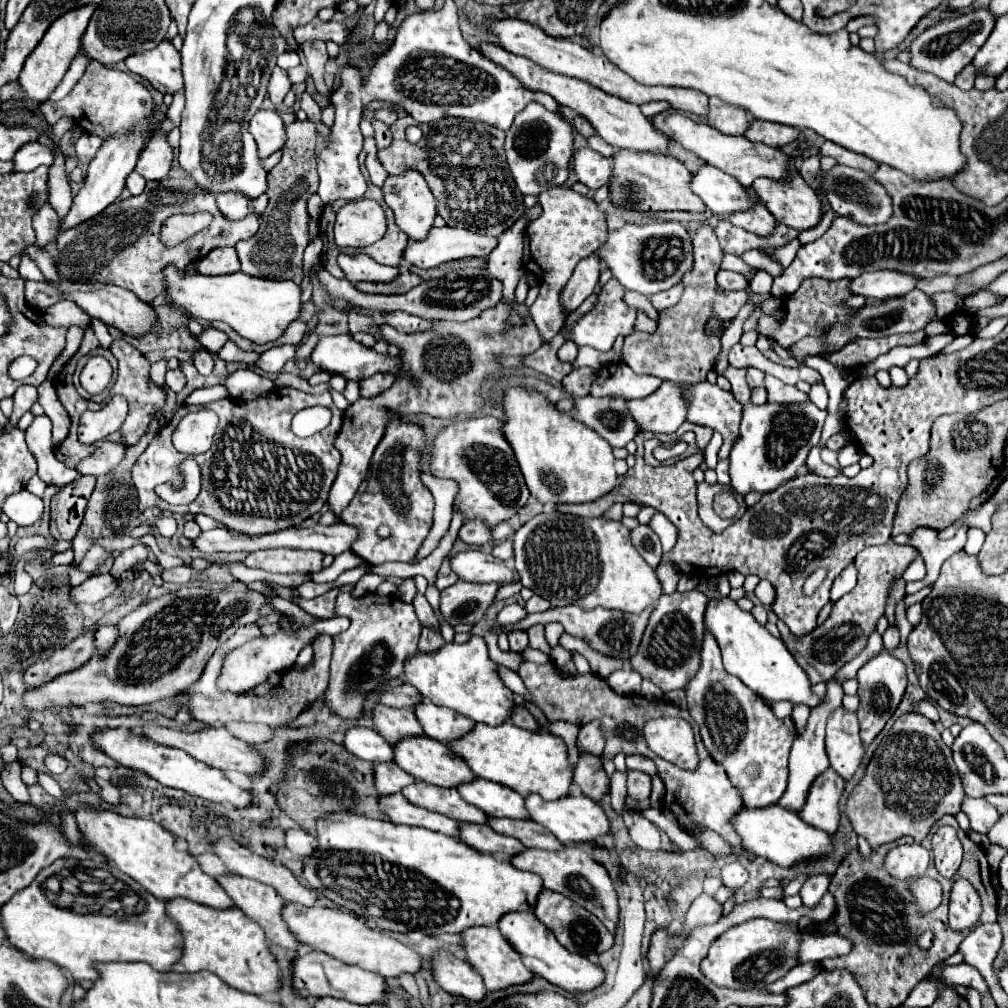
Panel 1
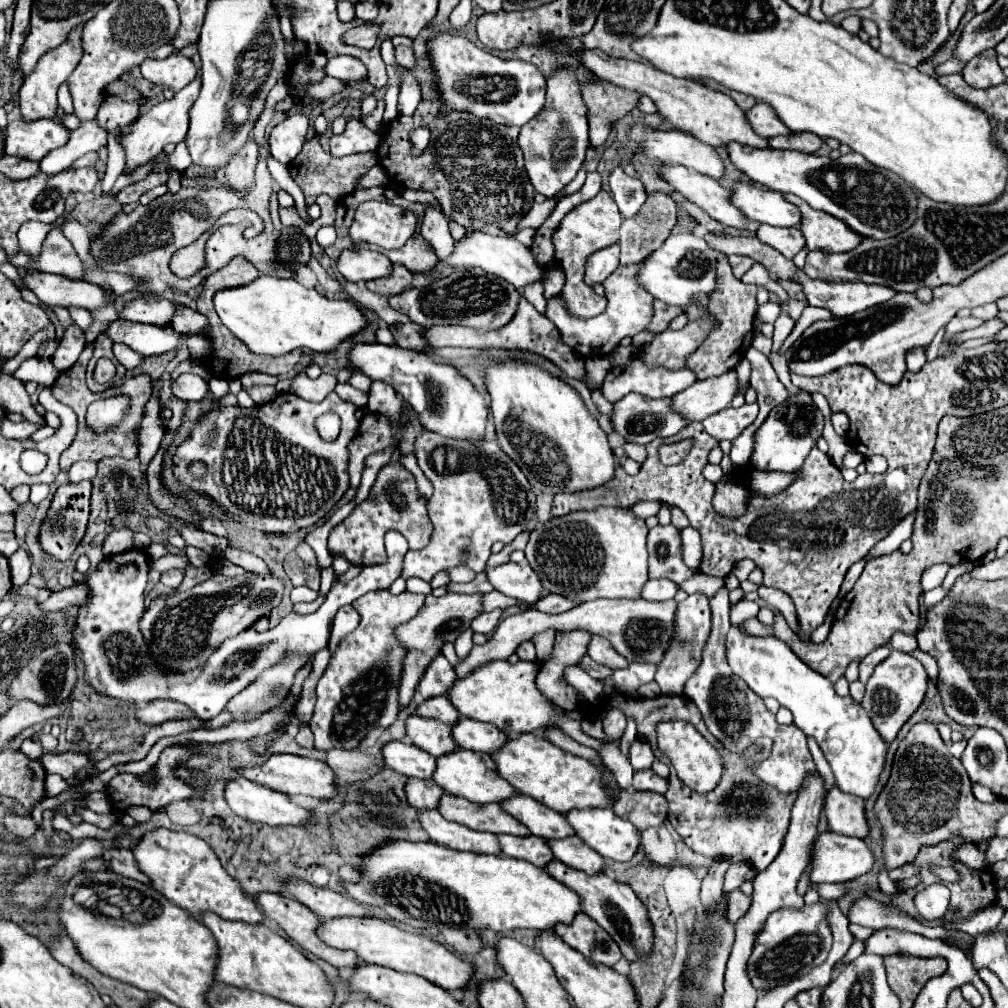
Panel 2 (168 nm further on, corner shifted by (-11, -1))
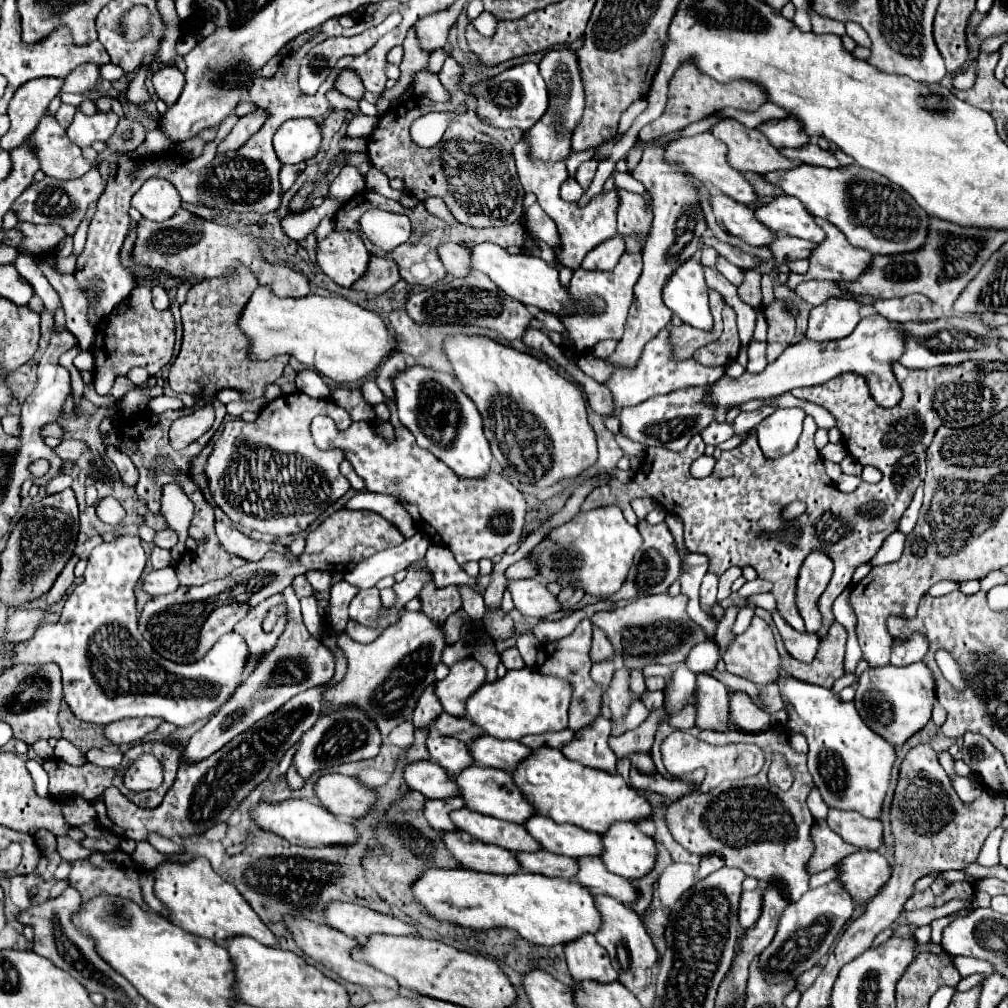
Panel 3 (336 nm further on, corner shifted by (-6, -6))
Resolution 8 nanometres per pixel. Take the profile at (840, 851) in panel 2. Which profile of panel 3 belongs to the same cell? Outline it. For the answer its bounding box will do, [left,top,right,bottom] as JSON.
[839,851,891,907]

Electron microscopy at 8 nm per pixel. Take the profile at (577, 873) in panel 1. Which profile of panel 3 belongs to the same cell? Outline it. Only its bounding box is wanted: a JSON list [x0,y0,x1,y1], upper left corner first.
[595,895,659,995]

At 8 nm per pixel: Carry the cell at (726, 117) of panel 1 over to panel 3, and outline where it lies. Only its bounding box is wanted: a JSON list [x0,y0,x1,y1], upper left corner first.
[759,117,809,149]

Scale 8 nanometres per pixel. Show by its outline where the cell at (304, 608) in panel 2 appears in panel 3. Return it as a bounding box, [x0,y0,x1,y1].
[183,587,335,763]

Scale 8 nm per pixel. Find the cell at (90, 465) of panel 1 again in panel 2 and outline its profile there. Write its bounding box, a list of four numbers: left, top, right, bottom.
[68,460,98,482]

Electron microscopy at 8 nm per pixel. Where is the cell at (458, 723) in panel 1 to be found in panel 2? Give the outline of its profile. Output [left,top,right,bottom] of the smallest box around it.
[452,718,508,752]

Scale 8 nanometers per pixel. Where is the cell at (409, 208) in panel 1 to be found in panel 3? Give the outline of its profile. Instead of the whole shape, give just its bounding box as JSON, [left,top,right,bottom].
[439,243,473,277]

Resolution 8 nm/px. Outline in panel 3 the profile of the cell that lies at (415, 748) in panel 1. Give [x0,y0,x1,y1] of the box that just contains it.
[455,765,537,825]

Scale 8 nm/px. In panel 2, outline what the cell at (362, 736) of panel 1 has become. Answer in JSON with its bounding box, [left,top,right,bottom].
[382,740,436,778]

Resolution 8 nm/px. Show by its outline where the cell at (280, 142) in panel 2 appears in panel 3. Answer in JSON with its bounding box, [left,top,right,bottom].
[273,119,321,163]

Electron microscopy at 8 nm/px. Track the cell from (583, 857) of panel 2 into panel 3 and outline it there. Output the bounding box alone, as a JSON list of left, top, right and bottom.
[575,857,639,905]

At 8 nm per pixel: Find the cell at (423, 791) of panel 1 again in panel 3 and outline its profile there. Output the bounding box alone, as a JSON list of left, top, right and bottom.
[451,809,541,853]

